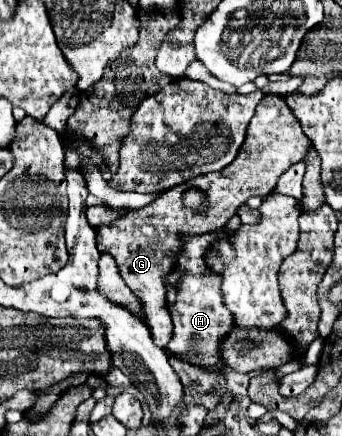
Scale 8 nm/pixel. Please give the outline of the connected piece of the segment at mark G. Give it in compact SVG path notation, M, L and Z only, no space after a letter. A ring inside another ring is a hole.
M266 95L250 121L246 145L242 145L238 157L226 169L208 173L206 177L196 177L194 181L186 181L186 185L176 185L174 189L164 191L150 205L134 209L124 217L118 217L116 221L96 229L98 251L110 253L114 257L124 283L140 301L144 323L148 325L154 343L160 349L164 349L172 337L172 321L164 301L166 291L162 289L162 277L166 277L166 273L174 269L174 257L180 249L182 235L200 235L222 229L232 219L238 205L244 205L254 195L272 193L278 177L288 171L290 165L302 161L302 153L306 153L310 145L310 139L302 133L302 127L290 113L284 97ZM190 187L200 189L208 197L202 209L188 209L182 203L182 193Z

